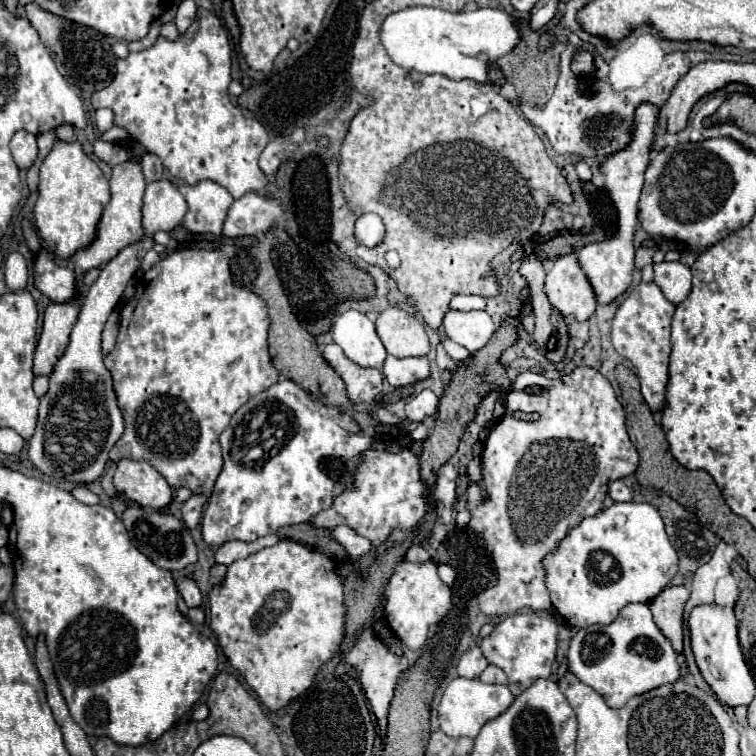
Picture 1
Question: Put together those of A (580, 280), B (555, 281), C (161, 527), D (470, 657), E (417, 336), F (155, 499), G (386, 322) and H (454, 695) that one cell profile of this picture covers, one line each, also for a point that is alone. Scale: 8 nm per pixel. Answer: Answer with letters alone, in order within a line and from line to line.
A B
C
D
E G
F
H

